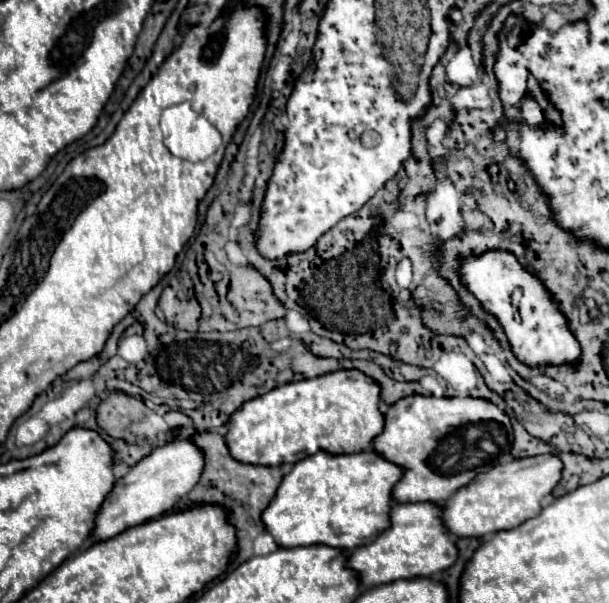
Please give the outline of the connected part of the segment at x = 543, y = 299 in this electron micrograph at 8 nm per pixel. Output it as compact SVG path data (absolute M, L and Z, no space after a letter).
M486 250L480 256L464 256L460 260L460 282L480 302L482 310L492 314L504 328L514 356L526 366L578 366L582 348L570 330L568 318L558 307L556 298L544 282L528 272L514 254Z

